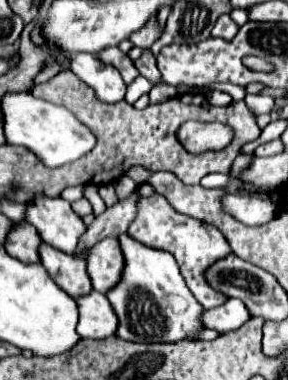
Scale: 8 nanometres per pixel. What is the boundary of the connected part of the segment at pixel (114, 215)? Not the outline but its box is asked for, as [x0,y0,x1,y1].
[77,191,139,259]

